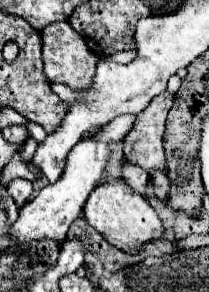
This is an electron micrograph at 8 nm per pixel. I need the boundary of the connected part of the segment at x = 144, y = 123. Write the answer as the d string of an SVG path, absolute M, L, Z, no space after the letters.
M163 91L161 95L153 97L151 103L137 115L133 131L123 141L123 153L127 163L139 165L147 173L167 171L163 133L171 105L173 95L169 91Z

